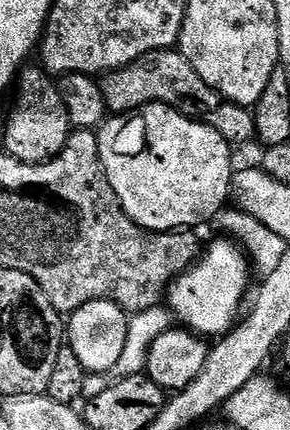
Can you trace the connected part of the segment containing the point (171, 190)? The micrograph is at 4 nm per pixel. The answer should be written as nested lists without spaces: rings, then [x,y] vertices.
[[[152,102],[149,106],[142,106],[132,116],[110,117],[96,131],[96,135],[97,143],[99,144],[99,156],[105,169],[105,175],[111,184],[111,188],[115,188],[115,196],[119,196],[119,204],[123,208],[123,212],[127,212],[127,216],[131,216],[131,220],[135,220],[135,224],[139,224],[145,230],[168,232],[170,230],[197,228],[193,226],[201,226],[204,222],[205,225],[212,223],[215,214],[226,209],[228,202],[225,201],[230,201],[235,173],[233,154],[229,151],[232,150],[231,144],[223,136],[219,136],[219,132],[215,132],[215,128],[211,128],[207,123],[198,122],[196,118],[188,118],[186,114],[182,114],[180,110],[176,110],[173,106],[164,106],[161,102]]]

